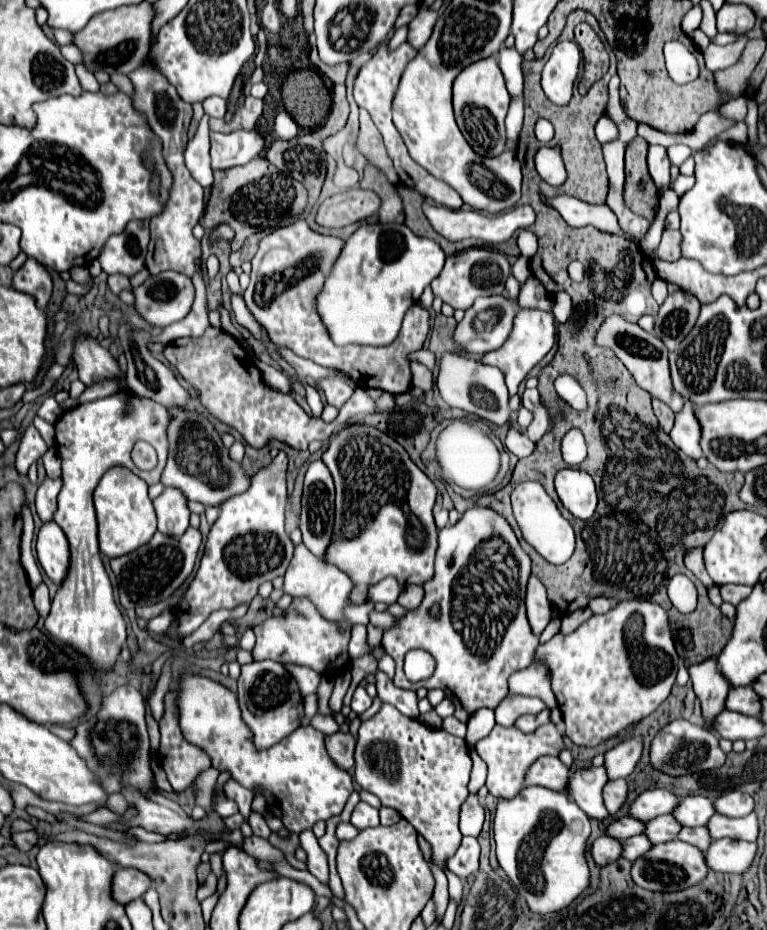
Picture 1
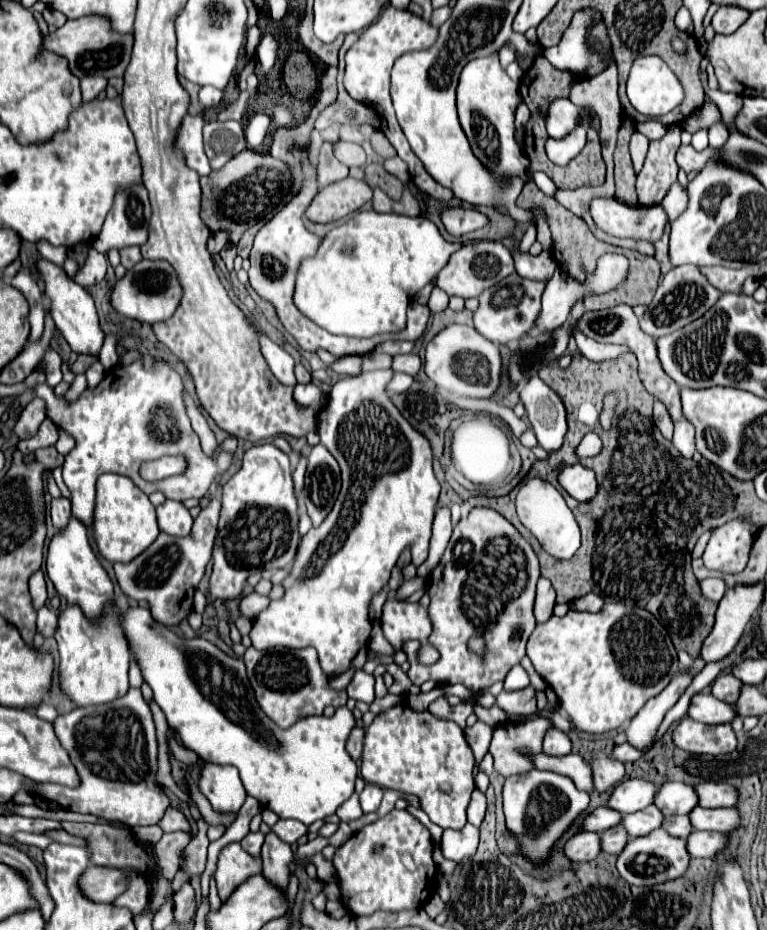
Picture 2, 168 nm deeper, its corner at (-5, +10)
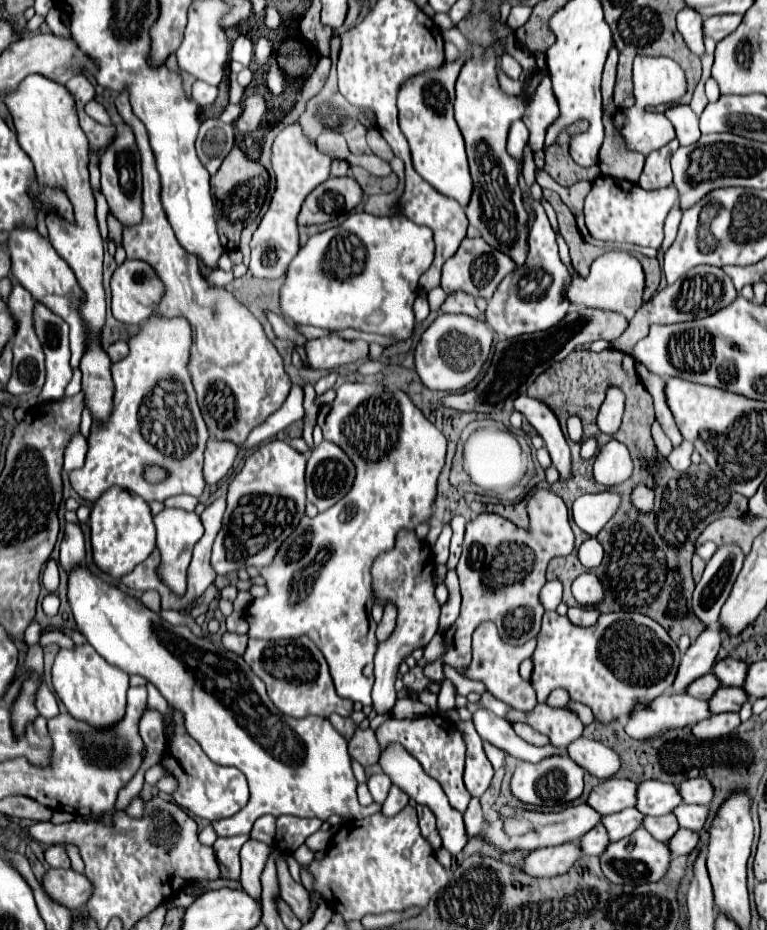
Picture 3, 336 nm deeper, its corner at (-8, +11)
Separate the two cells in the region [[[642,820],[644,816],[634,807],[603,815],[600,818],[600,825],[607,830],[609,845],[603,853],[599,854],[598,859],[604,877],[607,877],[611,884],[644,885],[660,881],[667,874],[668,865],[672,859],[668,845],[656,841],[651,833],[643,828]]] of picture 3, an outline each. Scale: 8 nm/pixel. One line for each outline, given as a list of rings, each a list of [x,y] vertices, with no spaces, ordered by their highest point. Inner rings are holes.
[[[631,807],[618,813],[601,816],[600,825],[607,830],[609,842],[616,842],[631,835],[638,827],[642,827],[642,820],[644,820],[644,816],[640,811]]]
[[[642,826],[620,841],[609,842],[598,859],[604,877],[607,877],[611,884],[638,886],[660,881],[667,874],[672,854],[666,843],[656,841]]]

